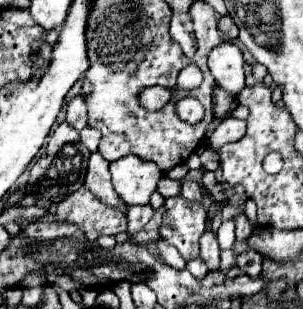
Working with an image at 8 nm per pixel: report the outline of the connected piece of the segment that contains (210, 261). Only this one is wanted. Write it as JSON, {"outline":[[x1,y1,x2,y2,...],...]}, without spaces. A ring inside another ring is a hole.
{"outline":[[206,230,200,238,200,258,204,260,204,264,208,266,210,272,218,270,218,266,220,266,220,248,218,248,218,240,212,234,212,230]]}

